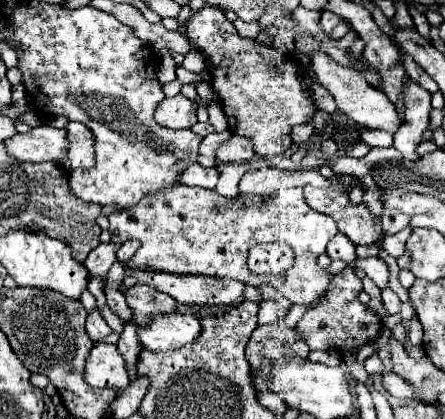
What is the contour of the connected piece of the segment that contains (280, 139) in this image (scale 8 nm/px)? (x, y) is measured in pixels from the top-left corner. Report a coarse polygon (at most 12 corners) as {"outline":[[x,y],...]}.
{"outline":[[216,6],[186,22],[230,130],[286,152],[312,118],[300,64]]}

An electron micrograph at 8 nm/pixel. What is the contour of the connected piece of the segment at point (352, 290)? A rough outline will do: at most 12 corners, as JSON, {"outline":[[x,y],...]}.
{"outline":[[348,266],[298,332],[310,350],[354,350],[378,338]]}

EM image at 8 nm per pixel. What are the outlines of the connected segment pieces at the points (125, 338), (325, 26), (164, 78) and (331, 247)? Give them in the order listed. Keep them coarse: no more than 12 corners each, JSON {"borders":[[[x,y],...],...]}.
{"borders":[[[124,322],[118,350],[126,360],[130,380],[134,380],[140,348],[136,326]],[[322,12],[320,28],[328,34],[334,26],[346,24],[334,12]],[[160,50],[156,76],[162,84],[176,78],[172,50]],[[336,234],[326,248],[330,258],[356,258],[354,244]]]}

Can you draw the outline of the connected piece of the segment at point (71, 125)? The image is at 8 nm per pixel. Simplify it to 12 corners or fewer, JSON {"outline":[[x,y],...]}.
{"outline":[[68,122],[68,150],[58,160],[64,170],[90,168],[94,136]]}

